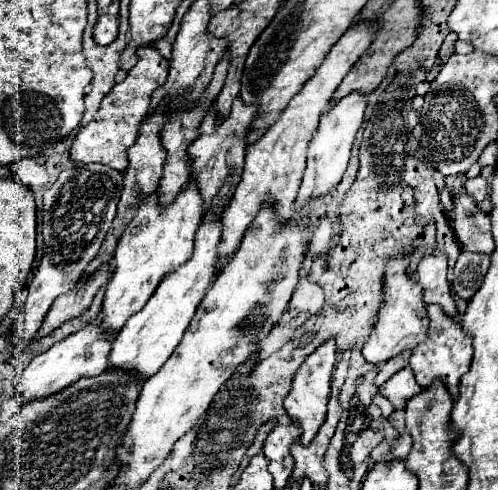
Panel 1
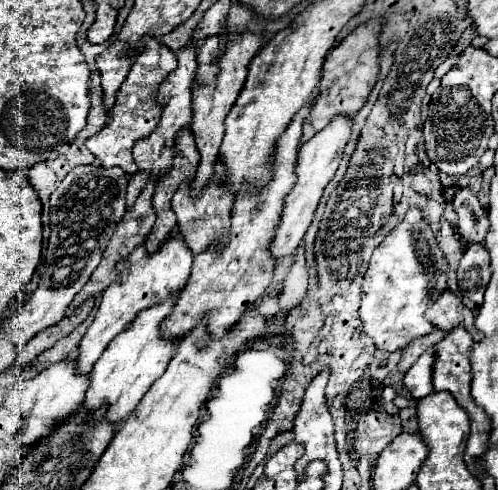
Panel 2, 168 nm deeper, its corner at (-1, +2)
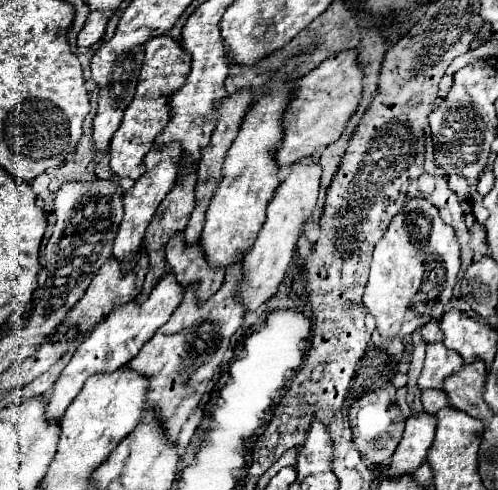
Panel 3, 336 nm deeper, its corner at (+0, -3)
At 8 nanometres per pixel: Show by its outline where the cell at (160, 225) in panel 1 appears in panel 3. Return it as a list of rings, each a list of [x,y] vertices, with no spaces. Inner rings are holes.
[[[169,273],[165,275],[151,291],[149,299],[143,301],[141,305],[131,301],[127,305],[115,307],[105,321],[101,321],[97,325],[97,329],[91,331],[89,337],[83,339],[83,343],[79,345],[79,349],[75,351],[73,359],[69,361],[69,365],[63,369],[61,377],[57,379],[57,383],[53,385],[53,391],[47,399],[47,411],[45,411],[45,419],[49,417],[49,423],[57,423],[63,415],[65,409],[73,403],[73,399],[77,397],[79,389],[85,385],[87,377],[97,375],[97,373],[113,373],[119,367],[123,367],[125,363],[129,363],[139,351],[141,347],[153,339],[153,335],[157,333],[157,329],[161,325],[165,325],[169,321],[169,317],[173,315],[173,311],[177,309],[177,305],[181,303],[181,285],[177,283],[175,275]]]

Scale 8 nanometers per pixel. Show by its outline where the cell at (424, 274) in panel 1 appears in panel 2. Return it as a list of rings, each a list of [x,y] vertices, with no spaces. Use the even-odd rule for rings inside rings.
[[[452,290],[442,292],[438,300],[426,308],[426,318],[440,330],[450,330],[458,324],[464,324],[464,328],[474,336],[474,340],[482,338],[482,334],[478,334],[474,326],[474,312],[468,310]]]

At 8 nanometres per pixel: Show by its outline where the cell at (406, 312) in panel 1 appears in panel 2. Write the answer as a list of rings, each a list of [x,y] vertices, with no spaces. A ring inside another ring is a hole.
[[[410,208],[406,218],[374,250],[362,284],[364,298],[360,306],[360,318],[364,334],[374,340],[378,350],[402,350],[412,340],[422,338],[434,330],[434,324],[426,320],[424,310],[434,300],[434,296],[446,290],[446,270],[448,266],[438,248],[436,236],[424,222],[420,210]]]

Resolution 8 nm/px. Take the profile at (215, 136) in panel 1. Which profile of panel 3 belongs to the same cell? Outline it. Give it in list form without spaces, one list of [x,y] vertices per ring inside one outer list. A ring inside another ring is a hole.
[[[177,233],[169,239],[165,245],[165,259],[169,269],[177,273],[177,281],[183,285],[183,293],[189,285],[197,283],[197,301],[207,301],[217,289],[223,285],[223,269],[211,269],[203,257],[203,251],[199,245],[187,247],[183,241],[183,235]]]

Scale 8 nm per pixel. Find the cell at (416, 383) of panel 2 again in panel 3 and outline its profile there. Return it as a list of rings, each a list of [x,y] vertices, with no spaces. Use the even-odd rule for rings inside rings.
[[[443,343],[427,345],[427,357],[425,367],[419,377],[419,389],[439,389],[443,391],[445,377],[461,371],[461,355],[453,353],[453,349],[447,349]]]

